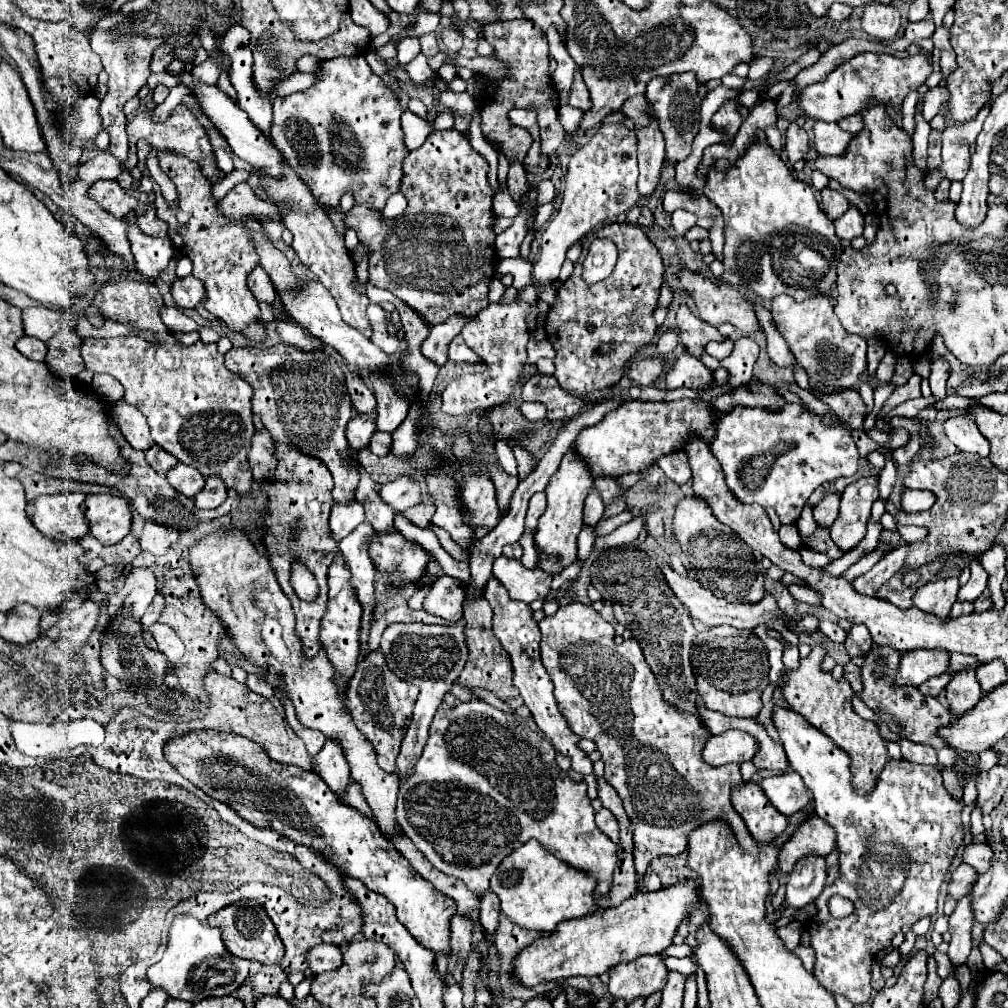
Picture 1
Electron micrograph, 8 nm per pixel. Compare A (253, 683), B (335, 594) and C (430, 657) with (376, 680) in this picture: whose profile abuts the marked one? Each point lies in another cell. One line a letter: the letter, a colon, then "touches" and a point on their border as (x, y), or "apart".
A: apart
B: touches (354, 671)
C: touches (413, 705)

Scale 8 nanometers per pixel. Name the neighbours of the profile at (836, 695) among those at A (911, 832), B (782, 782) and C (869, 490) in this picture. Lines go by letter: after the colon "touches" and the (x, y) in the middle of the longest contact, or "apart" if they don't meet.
A: touches (840, 749)
B: apart
C: apart

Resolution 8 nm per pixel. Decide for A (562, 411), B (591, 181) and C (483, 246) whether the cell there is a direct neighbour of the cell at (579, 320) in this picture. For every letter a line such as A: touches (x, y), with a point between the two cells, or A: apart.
A: touches (562, 386)
B: touches (599, 227)
C: apart

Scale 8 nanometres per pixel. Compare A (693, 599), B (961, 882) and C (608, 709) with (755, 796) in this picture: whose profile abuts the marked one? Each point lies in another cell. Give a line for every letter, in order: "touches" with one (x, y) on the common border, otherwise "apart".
A: apart
B: apart
C: touches (740, 814)

